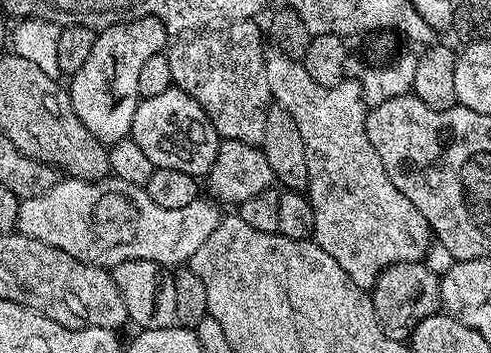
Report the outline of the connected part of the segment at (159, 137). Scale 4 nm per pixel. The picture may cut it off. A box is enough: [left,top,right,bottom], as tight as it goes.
[131,87,222,179]

